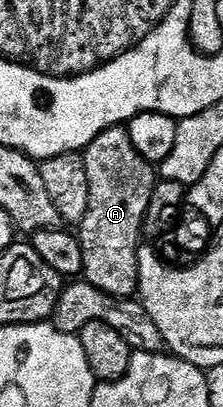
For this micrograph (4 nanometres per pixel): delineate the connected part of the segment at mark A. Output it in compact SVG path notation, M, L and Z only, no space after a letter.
M123 125L102 130L89 146L84 147L82 153L86 164L86 180L90 180L90 208L78 224L78 237L84 261L83 277L94 288L115 298L128 300L140 289L140 247L144 218L148 215L152 203L158 174L153 163L145 160L138 148L134 148L134 140L130 140Z

